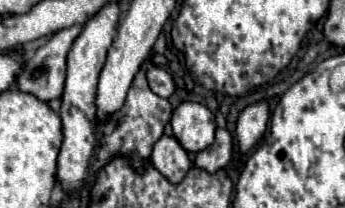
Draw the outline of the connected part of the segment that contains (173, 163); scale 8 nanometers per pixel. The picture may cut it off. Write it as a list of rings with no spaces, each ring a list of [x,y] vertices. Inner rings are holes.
[[[162,136],[154,144],[150,160],[160,170],[160,174],[164,174],[172,184],[180,182],[186,176],[186,172],[192,168],[186,150],[178,144],[174,136]]]

